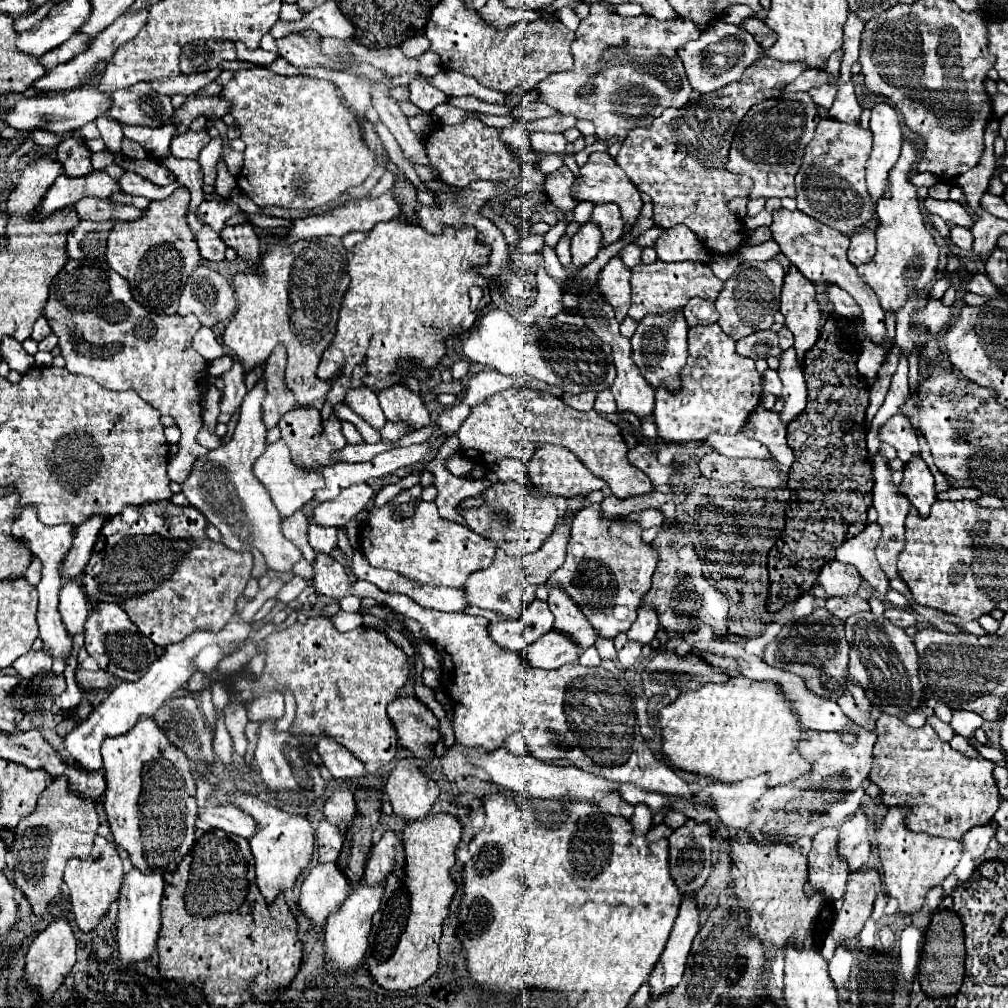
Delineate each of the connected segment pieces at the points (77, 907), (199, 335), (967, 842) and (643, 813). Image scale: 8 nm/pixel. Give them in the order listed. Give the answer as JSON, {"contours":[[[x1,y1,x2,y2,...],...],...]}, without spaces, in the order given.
{"contours":[[[100,835,94,839,94,847,92,847,92,853,88,855,88,859,78,859,78,857,68,859,66,871,64,871,64,881,70,889,72,913,82,931,92,931,98,925,98,919,112,909,114,901,118,899,122,875,124,875,122,859,120,859,116,847,106,837,100,837]],[[200,327,192,339,192,347,206,359,206,361,212,361,212,359,218,359,224,355,222,351,222,345,216,341,216,335,210,327]],[[992,821,986,823,986,825,978,825,978,827,970,829,964,835,964,851,972,853,972,857,978,859,988,849,988,841,994,835,994,831,996,831,996,827,994,827]],[[636,805,634,815,630,819,634,823,634,831,638,831,638,835,646,835,650,825,652,825,652,809,648,805]]]}

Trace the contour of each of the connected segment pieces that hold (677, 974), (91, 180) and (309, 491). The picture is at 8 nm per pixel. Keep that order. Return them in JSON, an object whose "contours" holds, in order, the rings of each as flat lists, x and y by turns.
{"contours":[[[690,893,690,895,684,895,678,919,676,919,670,939,666,943,666,949,660,955,654,971,650,973,652,997,666,993,674,985,680,983,684,965,686,965,686,959,690,953,690,945,692,945,692,939,696,937,698,929,700,929,700,907,696,903,696,897]],[[100,169,88,173,84,177,68,177,60,175,54,185,48,189,46,197,38,207,38,217,50,215,62,207,68,207,82,197,110,197,114,191,120,191,120,185,112,181,112,177]],[[282,439,268,445,266,451,254,461,252,469,254,469,254,475,258,477,258,481,268,489,268,493,270,493,270,497,272,497,272,501,278,507,282,517,298,511,302,505,306,505,314,497,316,489,324,487,324,479,322,479,320,471,296,465,292,455,290,455,290,449,286,447,286,443]]]}

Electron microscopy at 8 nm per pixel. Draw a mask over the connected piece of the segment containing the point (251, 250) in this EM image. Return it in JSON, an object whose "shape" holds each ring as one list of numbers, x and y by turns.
{"shape":[[242,223,242,225,234,225,234,227,226,225,222,229,222,239,228,247,236,249,240,257,248,259,250,267,256,267,260,247,258,247,258,237,254,233,252,223]]}

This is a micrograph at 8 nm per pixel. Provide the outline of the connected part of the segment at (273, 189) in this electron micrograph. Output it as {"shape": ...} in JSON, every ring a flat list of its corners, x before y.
{"shape":[[252,67,252,69,240,69,240,71,236,71,234,77,224,85,222,97,230,103,230,113,236,119,236,127,242,133,240,139,246,143,246,149,244,149,244,167,242,167,242,173,238,175,238,187,240,187,240,191,244,195,248,195,260,207,272,207,272,205,288,207,288,209,314,209,314,207,320,207,320,205,336,199,348,187,360,185,374,171,374,167,376,167,374,153,362,141,362,129,360,129,358,119,342,105,338,93,336,93,336,85,332,81,324,81,324,79,316,79,316,77,306,77,306,75,286,77,286,75,276,75,274,71,270,71,266,67]]}

